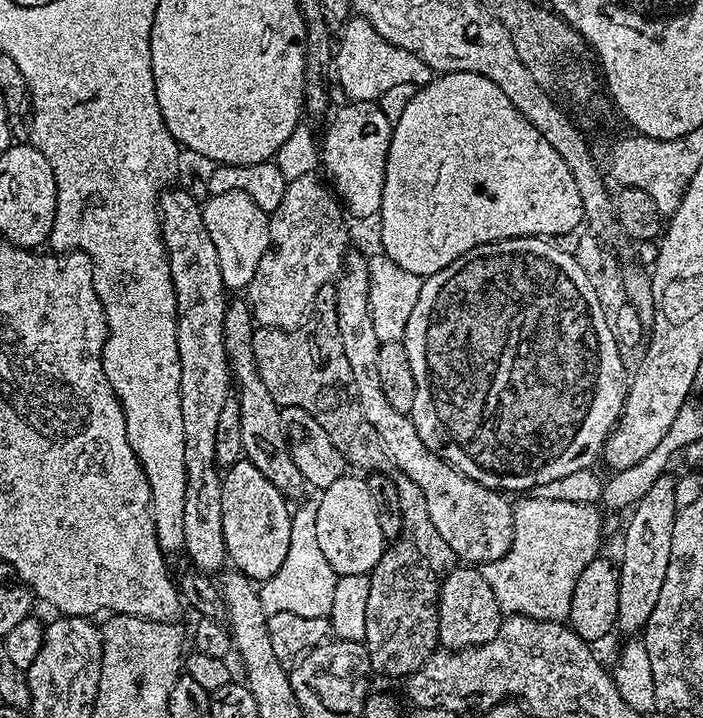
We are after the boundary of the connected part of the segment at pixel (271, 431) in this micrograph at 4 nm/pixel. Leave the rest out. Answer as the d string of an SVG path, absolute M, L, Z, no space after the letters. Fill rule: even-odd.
M229 299L228 309L224 315L224 346L228 355L228 370L232 373L234 381L234 399L240 407L244 456L251 464L258 466L258 470L262 470L262 474L266 474L270 482L274 482L276 489L285 498L293 498L292 496L302 495L306 491L306 485L302 470L298 470L294 458L290 456L290 446L280 417L281 407L274 402L270 390L266 390L266 382L262 382L256 369L252 345L253 331L252 309L249 308L247 299Z

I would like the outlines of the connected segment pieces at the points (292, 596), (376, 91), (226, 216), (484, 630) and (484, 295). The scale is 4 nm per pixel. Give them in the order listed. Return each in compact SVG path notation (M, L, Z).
M315 503L304 504L292 512L290 550L286 550L286 559L282 561L282 566L278 566L278 574L259 585L262 610L268 617L274 614L302 614L302 618L328 617L334 606L337 579L330 562L326 562L326 554L322 554L318 546Z
M356 14L339 29L338 43L334 48L334 80L340 83L349 101L374 100L394 86L414 84L423 86L434 79L434 73L422 58L410 54L410 50L402 50L402 46L394 46L363 16Z
M231 192L230 194L209 195L202 204L202 218L206 222L206 231L210 233L210 242L214 242L214 251L218 254L218 270L222 270L222 282L225 289L247 289L248 284L258 271L258 262L266 254L270 242L269 213L254 203L250 194Z
M457 566L440 587L440 643L441 649L460 652L463 648L481 648L498 634L502 613L490 582L476 566Z
M539 236L495 240L454 258L454 262L438 270L438 274L423 277L422 294L418 294L418 303L410 313L410 322L406 322L406 334L402 341L406 354L410 354L410 370L414 370L414 406L410 415L418 430L418 438L422 438L422 442L426 442L428 449L438 454L438 458L453 464L459 472L474 478L474 482L508 494L524 494L546 482L566 478L566 474L592 468L595 460L601 459L604 443L619 422L624 399L628 396L630 372L624 369L624 360L616 345L617 333L592 285L593 277L583 272L571 251L563 252L552 244L555 243Z

